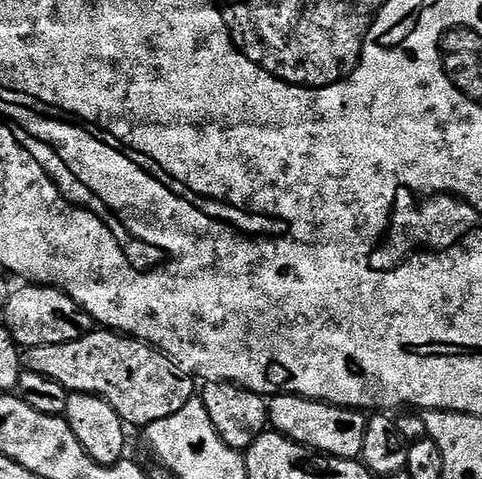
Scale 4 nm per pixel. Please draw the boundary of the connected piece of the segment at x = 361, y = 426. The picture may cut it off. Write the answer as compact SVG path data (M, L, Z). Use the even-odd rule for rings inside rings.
M279 393L269 398L270 425L273 432L283 433L290 441L349 461L361 458L364 451L364 433L368 431L368 417L361 409L345 409L342 405L329 405L327 401L314 401L297 393Z

